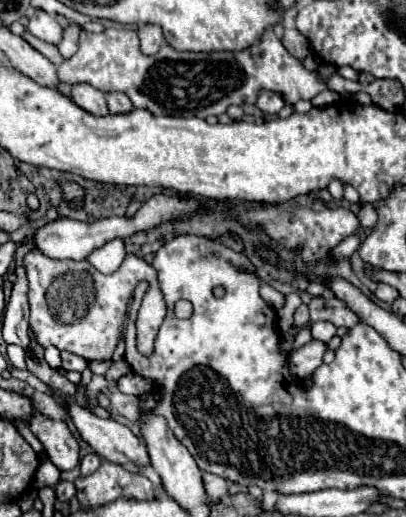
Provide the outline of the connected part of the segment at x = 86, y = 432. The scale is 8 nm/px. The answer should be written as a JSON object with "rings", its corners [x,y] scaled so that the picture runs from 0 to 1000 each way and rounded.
{"rings":[[[165,772],[160,791],[170,795],[170,807],[190,826],[200,849],[214,853],[239,880],[293,899],[318,892],[337,896],[342,903],[367,899],[357,857],[342,845],[333,845],[308,822],[278,810],[244,810],[214,787],[170,779]]]}

